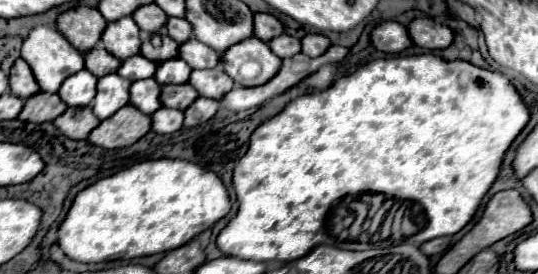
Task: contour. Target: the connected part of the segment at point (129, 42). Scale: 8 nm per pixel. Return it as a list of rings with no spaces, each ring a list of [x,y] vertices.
[[[125,16],[121,20],[109,22],[105,32],[101,34],[103,48],[117,56],[119,60],[125,60],[133,54],[139,54],[141,48],[141,30],[133,22],[131,16]]]

